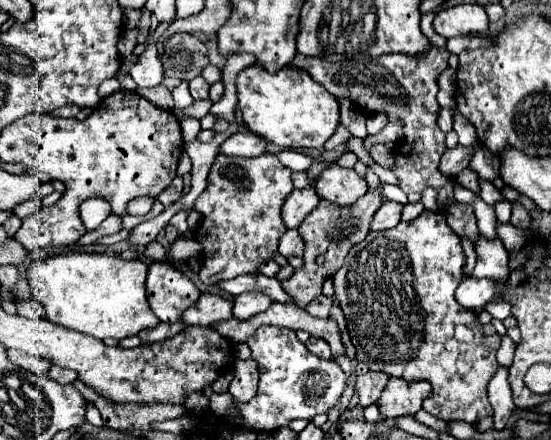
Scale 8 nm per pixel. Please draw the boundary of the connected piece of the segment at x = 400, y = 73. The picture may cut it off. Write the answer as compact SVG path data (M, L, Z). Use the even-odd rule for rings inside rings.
M433 47L423 57L407 59L403 53L389 53L385 57L365 57L351 59L345 63L345 73L339 73L341 67L335 63L327 63L319 57L295 55L291 61L293 67L307 71L317 83L321 83L329 93L339 99L349 99L363 113L385 113L391 123L403 123L403 143L395 153L393 173L399 179L399 187L405 193L423 193L425 187L433 187L437 191L437 207L441 211L449 209L455 203L453 191L459 185L457 177L449 177L439 171L439 159L445 151L445 133L437 125L439 103L437 103L437 77L447 69L449 59L447 49Z

